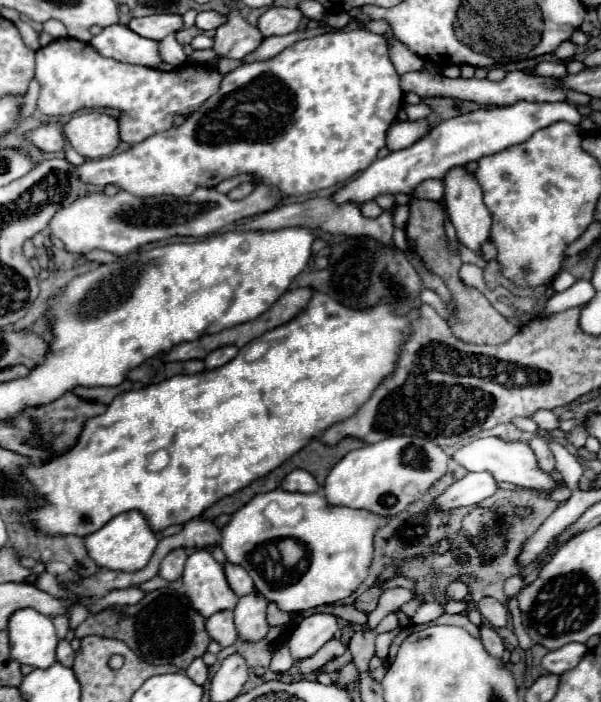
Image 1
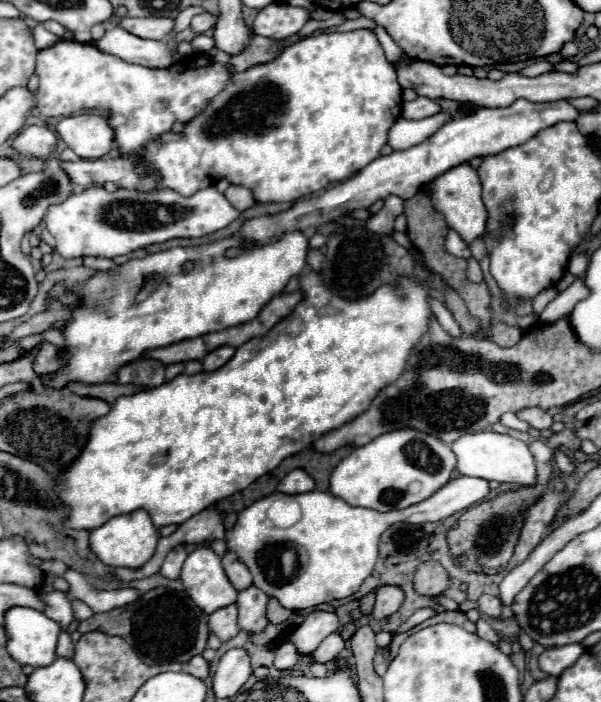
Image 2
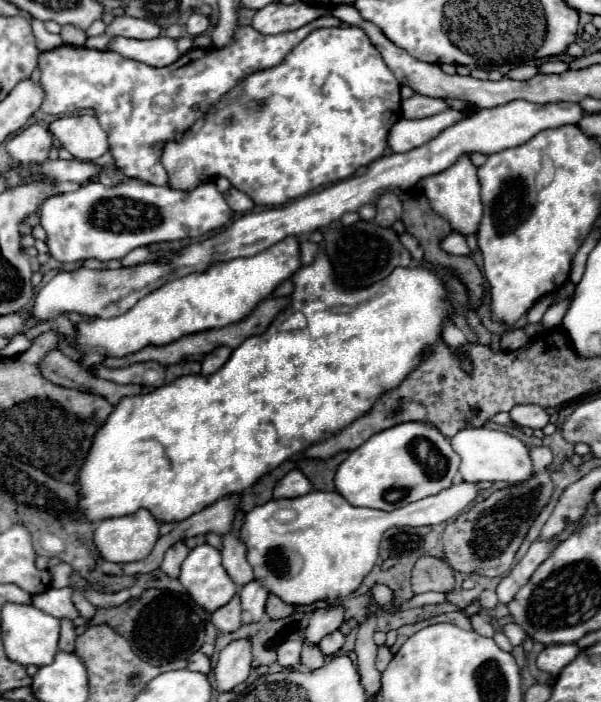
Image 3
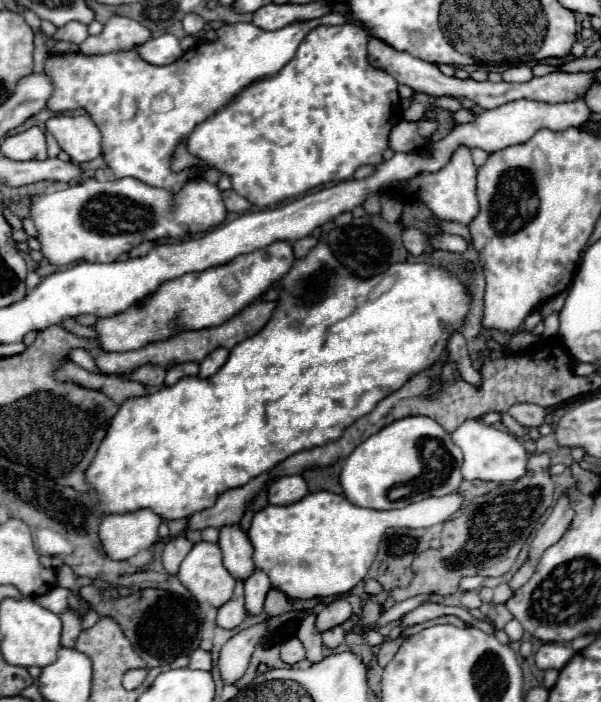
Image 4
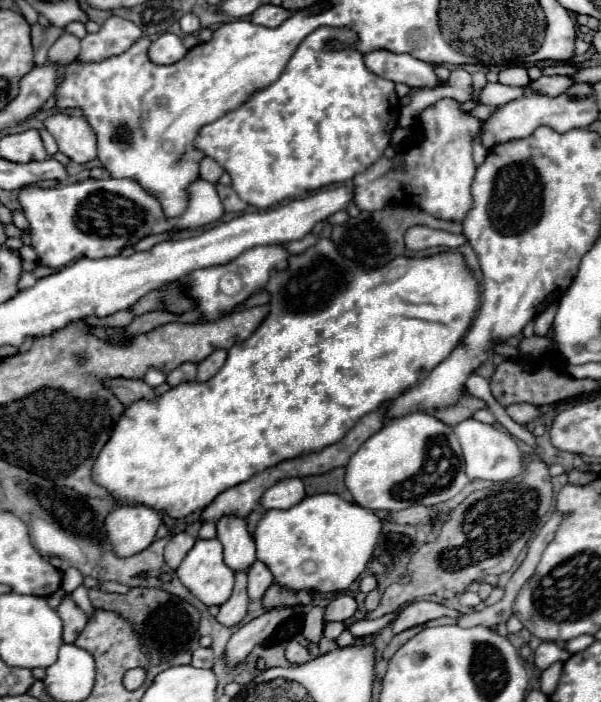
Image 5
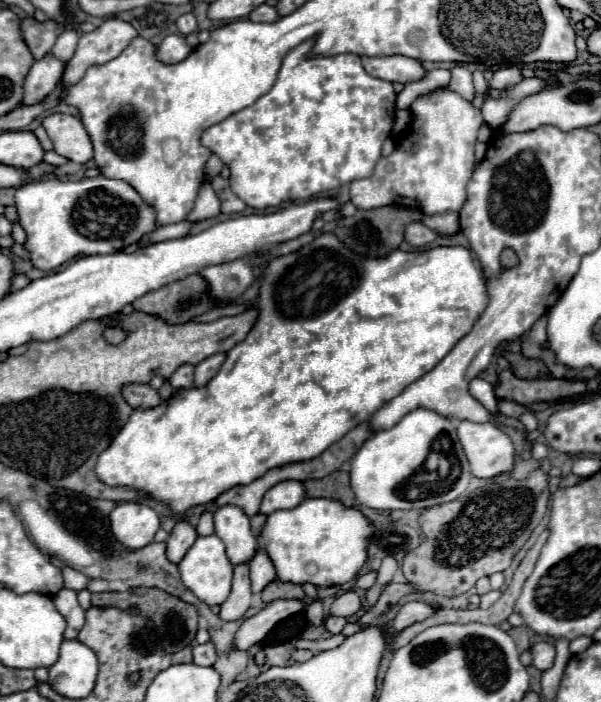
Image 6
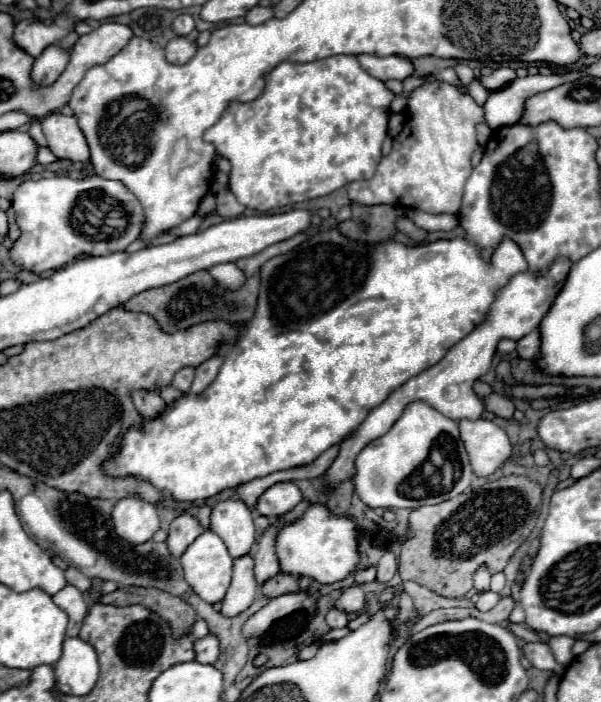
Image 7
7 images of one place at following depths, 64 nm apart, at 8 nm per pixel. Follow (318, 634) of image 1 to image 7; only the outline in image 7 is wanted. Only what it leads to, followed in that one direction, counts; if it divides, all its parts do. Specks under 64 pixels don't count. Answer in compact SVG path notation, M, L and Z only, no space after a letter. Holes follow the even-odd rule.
M354 584L342 592L342 596L336 600L336 608L344 608L344 612L360 612L366 604L366 592L362 586Z

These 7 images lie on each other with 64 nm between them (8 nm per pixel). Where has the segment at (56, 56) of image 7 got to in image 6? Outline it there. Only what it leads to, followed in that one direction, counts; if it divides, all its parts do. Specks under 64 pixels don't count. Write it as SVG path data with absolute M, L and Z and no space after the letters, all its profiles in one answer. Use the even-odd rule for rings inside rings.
M50 52L42 60L36 60L26 76L22 104L30 106L46 98L56 88L58 80L62 78L62 72L64 72L64 62Z

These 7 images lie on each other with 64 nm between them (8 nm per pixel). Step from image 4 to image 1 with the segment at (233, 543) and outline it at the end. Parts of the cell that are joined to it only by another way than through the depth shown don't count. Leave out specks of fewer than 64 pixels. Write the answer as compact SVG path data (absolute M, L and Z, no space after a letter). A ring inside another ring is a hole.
M226 562L224 564L224 572L226 572L226 580L230 584L230 588L238 594L238 596L244 596L248 592L254 590L254 584L252 584L252 578L250 574L240 568L238 564L232 564L232 562Z

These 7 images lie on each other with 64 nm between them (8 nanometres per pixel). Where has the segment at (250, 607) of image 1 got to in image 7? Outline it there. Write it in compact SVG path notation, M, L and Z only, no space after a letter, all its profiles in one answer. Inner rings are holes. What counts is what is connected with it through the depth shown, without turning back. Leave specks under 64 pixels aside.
M302 500L294 510L290 510L288 514L276 518L262 534L260 542L258 542L258 550L254 554L254 560L256 560L256 568L254 568L254 574L256 574L256 580L258 584L262 584L264 580L276 576L276 572L280 572L280 560L276 556L276 536L278 536L278 530L284 526L284 524L290 524L290 522L296 522L304 512L306 508L310 506L310 502Z

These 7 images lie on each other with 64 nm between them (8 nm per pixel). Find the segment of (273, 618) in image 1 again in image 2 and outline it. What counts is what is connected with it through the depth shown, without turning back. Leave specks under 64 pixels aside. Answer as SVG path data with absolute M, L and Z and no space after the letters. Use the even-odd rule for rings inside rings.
M270 598L270 602L268 602L268 620L270 620L270 622L274 622L274 624L284 622L284 620L288 620L292 614L294 614L294 612L288 610L288 608L284 608L276 598Z

